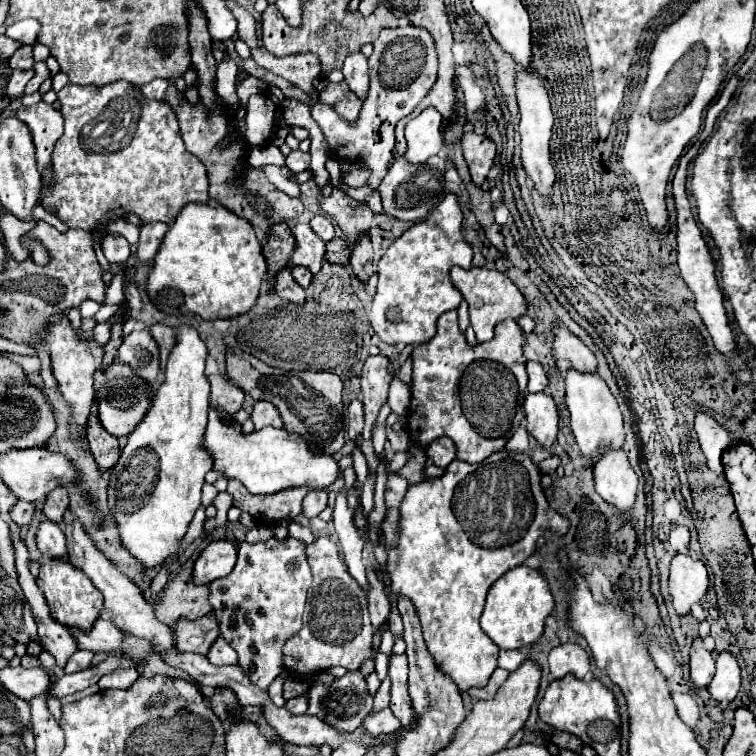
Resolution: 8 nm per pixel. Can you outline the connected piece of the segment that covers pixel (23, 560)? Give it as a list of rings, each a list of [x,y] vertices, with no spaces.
[[[12,532],[12,540],[14,540],[14,548],[16,548],[18,582],[24,590],[26,600],[32,606],[32,612],[34,612],[34,618],[38,624],[40,646],[42,646],[42,650],[50,652],[56,658],[56,664],[60,668],[64,668],[68,656],[72,656],[78,650],[76,640],[68,632],[68,628],[64,628],[64,624],[56,624],[56,620],[52,620],[52,616],[48,612],[48,604],[46,604],[40,588],[36,586],[34,576],[28,570],[28,550],[26,550],[26,544],[20,540],[20,534]]]

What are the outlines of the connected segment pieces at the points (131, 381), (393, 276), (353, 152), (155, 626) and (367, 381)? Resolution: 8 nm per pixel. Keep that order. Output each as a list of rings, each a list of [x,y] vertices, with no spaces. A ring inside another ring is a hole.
[[[114,360],[106,368],[102,368],[102,364],[98,364],[98,368],[94,372],[94,400],[98,402],[98,420],[100,420],[102,428],[110,436],[122,438],[122,436],[132,434],[136,430],[136,424],[140,424],[144,412],[148,412],[150,388],[126,364],[120,364],[118,360]]]
[[[448,194],[436,210],[422,222],[416,222],[410,230],[406,230],[382,256],[378,262],[378,288],[372,302],[370,324],[378,338],[386,344],[424,344],[436,334],[436,320],[440,314],[458,308],[462,294],[454,288],[450,280],[450,268],[462,266],[472,268],[472,248],[462,236],[462,224],[464,216],[458,206],[458,200],[454,194]]]
[[[388,28],[382,30],[378,40],[374,42],[374,52],[370,60],[370,90],[362,102],[360,116],[351,124],[340,118],[337,112],[328,104],[316,102],[312,106],[312,116],[322,128],[328,146],[336,152],[338,158],[348,162],[362,162],[370,168],[368,186],[378,188],[380,180],[388,172],[388,164],[396,154],[394,146],[394,126],[398,120],[408,116],[420,100],[430,92],[436,82],[436,48],[430,34],[424,28]]]
[[[66,512],[64,514],[64,534],[66,534],[66,548],[68,548],[68,558],[74,566],[78,566],[90,580],[92,584],[102,592],[104,596],[104,610],[110,614],[110,622],[116,624],[118,628],[140,636],[140,638],[148,638],[152,644],[156,644],[156,652],[162,654],[164,650],[172,650],[174,646],[174,638],[172,632],[166,624],[158,622],[154,616],[154,608],[144,600],[142,592],[138,590],[136,584],[132,584],[110,560],[106,560],[106,556],[96,548],[96,544],[92,542],[92,538],[86,534],[82,522],[74,516],[74,512]]]
[[[382,354],[370,356],[362,368],[362,404],[364,404],[364,428],[362,438],[368,440],[372,424],[388,400],[388,388],[394,374],[390,372],[390,360]]]

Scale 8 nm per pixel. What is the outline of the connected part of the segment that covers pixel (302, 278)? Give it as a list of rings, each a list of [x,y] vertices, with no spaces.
[[[294,266],[294,268],[292,268],[292,276],[294,276],[294,280],[296,280],[302,288],[308,288],[308,284],[310,284],[310,280],[312,280],[312,274],[310,274],[308,268],[304,268],[304,266]]]

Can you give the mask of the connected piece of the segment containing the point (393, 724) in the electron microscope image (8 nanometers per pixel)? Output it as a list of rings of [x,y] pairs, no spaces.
[[[384,708],[384,710],[378,710],[378,712],[370,712],[362,724],[364,732],[368,732],[372,738],[378,738],[378,736],[386,736],[386,734],[394,734],[400,730],[400,720],[396,720],[396,716],[392,714],[390,708]]]

